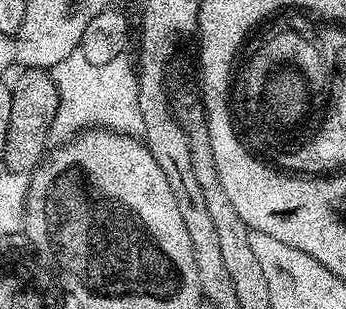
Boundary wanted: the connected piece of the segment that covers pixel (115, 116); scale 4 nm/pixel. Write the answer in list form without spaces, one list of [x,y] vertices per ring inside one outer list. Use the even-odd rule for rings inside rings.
[[[77,51],[69,54],[69,58],[57,62],[55,67],[50,69],[53,82],[59,91],[59,106],[57,108],[57,118],[53,118],[53,126],[51,131],[56,141],[62,142],[71,140],[80,132],[94,128],[111,128],[115,132],[123,132],[127,136],[136,138],[142,137],[145,130],[145,122],[141,118],[141,102],[139,101],[139,78],[137,68],[134,63],[127,61],[126,55],[113,58],[113,62],[109,62],[105,66],[93,66],[93,62],[89,62],[89,58],[85,58],[83,52]]]

